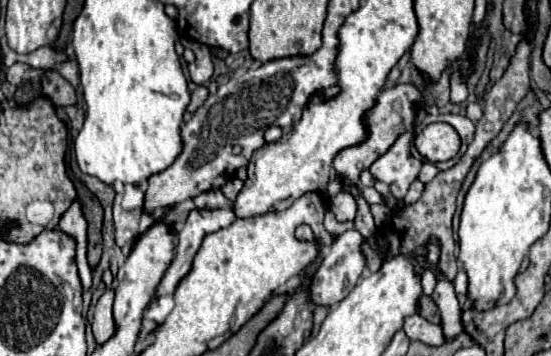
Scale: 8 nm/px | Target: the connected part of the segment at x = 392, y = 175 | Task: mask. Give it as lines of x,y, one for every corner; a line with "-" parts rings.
413,130
403,132
393,142
393,148
389,148
385,156
379,156
369,168
373,178
389,184
393,196
399,200
403,200
407,188
411,186
411,182
417,178
421,170
421,160
411,156
411,138
413,138

